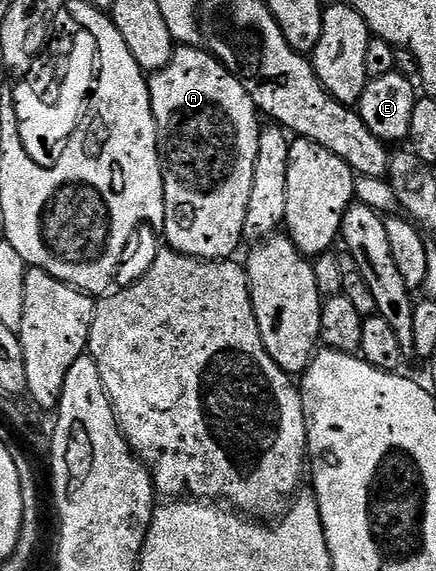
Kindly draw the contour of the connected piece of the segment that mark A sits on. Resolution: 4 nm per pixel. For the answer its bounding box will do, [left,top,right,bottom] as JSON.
[147,46,261,260]

